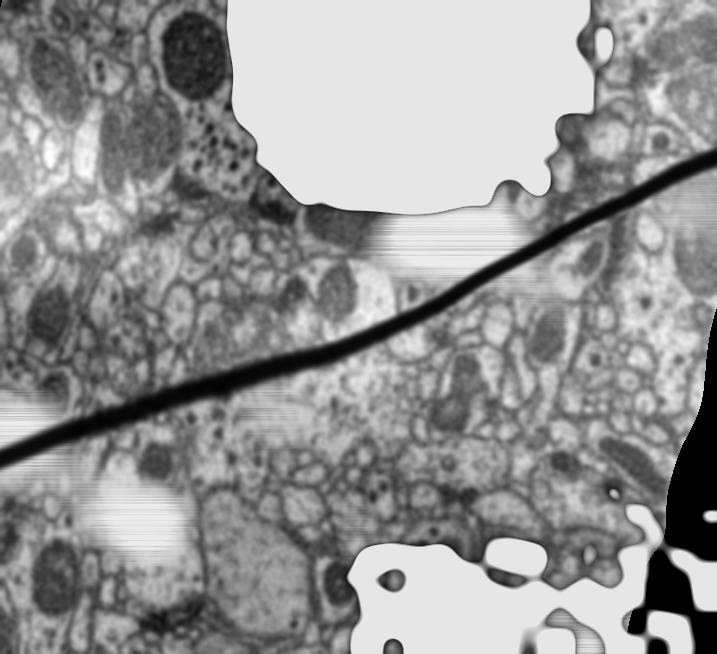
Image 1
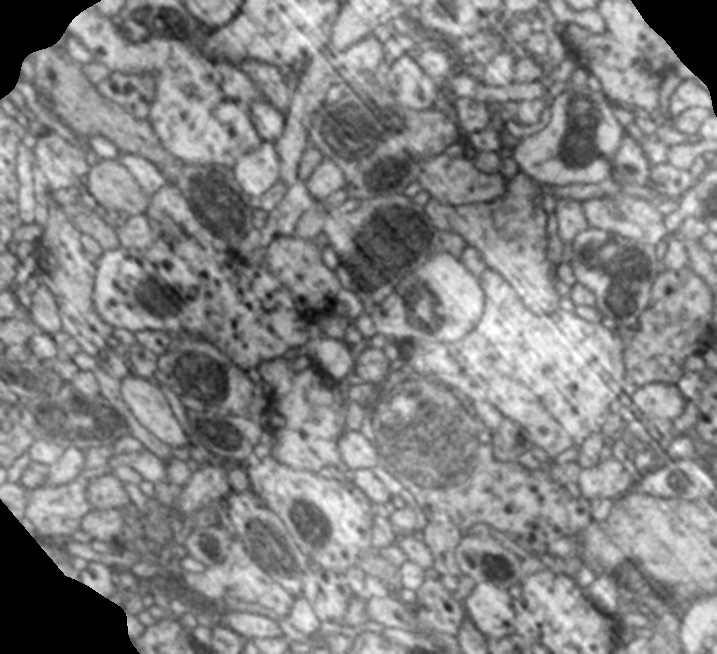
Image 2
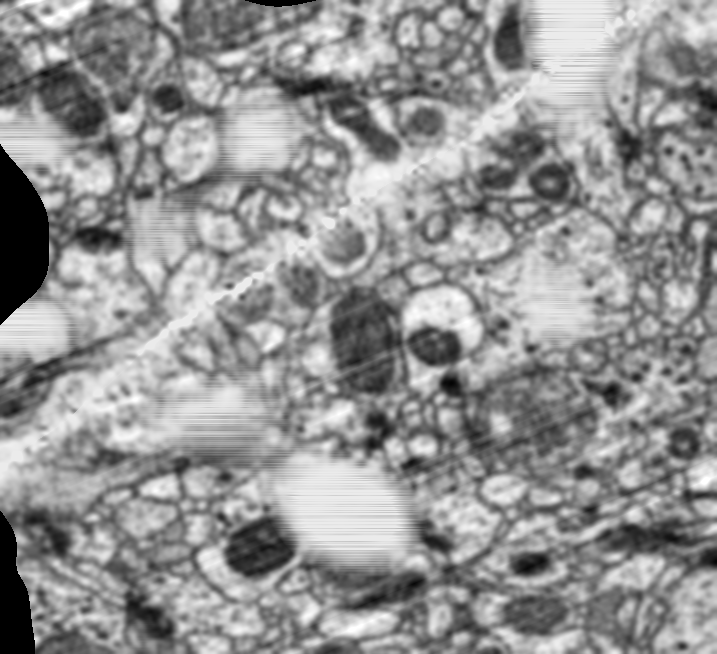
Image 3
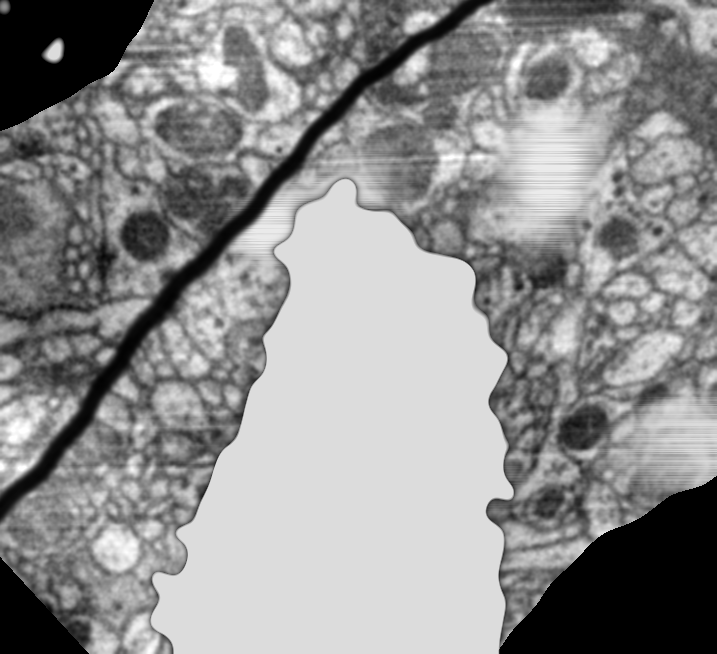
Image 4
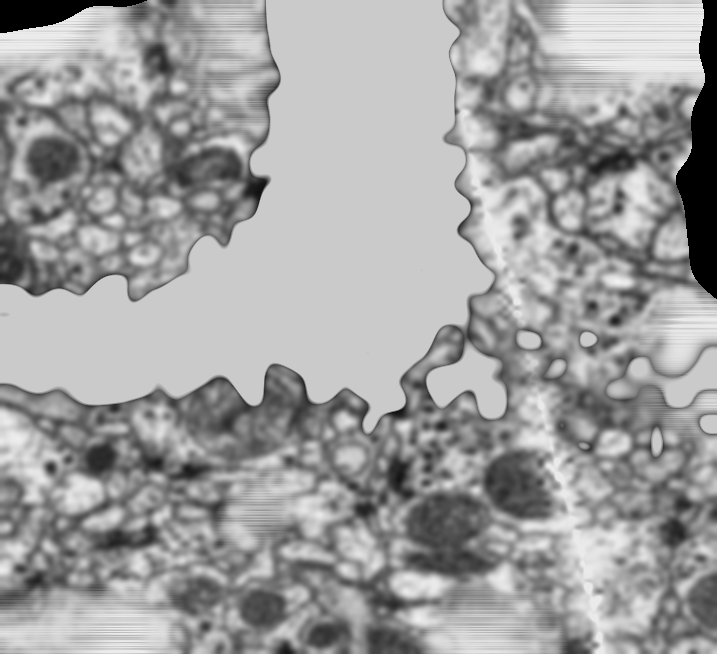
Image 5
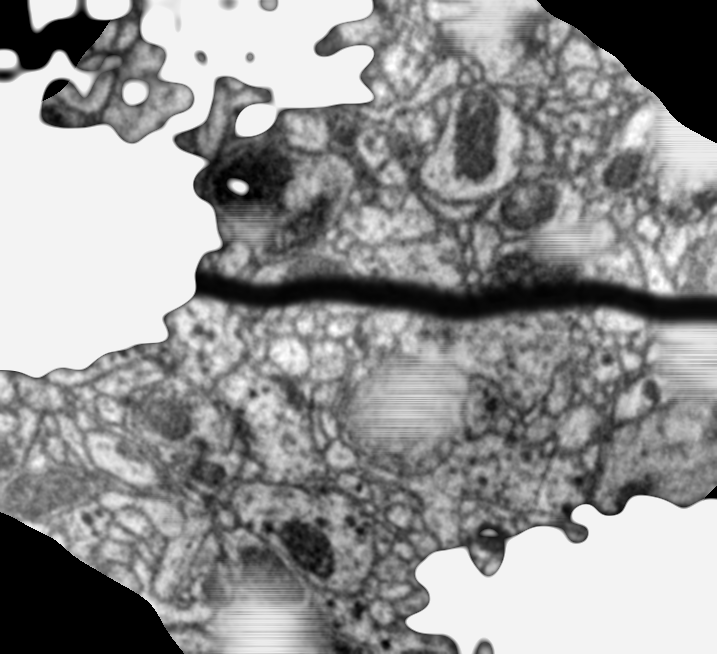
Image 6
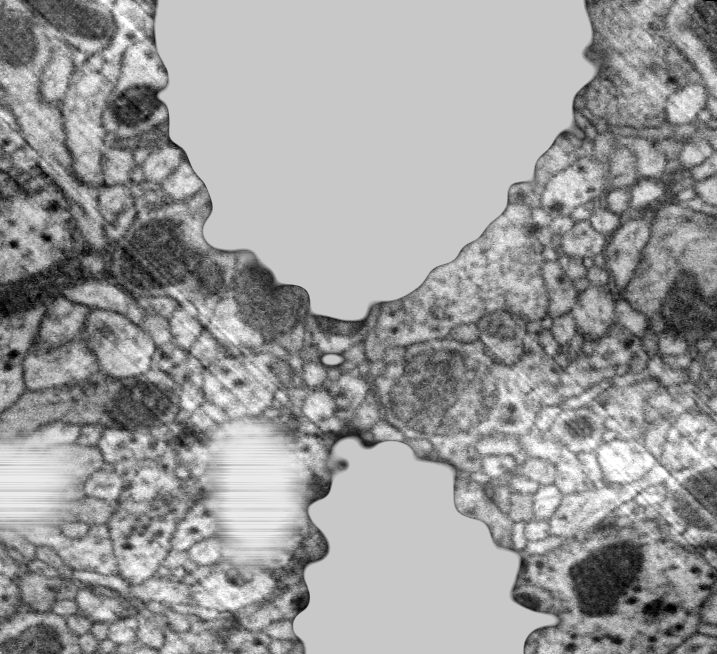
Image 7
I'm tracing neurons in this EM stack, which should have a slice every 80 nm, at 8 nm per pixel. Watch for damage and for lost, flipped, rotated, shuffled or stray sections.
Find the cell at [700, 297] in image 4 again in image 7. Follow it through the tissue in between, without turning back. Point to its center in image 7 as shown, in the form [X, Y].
[141, 532]

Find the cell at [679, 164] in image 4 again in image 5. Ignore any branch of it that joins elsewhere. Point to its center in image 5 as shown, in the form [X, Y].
[655, 466]

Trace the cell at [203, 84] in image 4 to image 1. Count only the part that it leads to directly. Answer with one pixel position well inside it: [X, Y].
[567, 277]

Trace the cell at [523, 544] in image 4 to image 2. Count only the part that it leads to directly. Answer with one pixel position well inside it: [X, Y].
[239, 573]

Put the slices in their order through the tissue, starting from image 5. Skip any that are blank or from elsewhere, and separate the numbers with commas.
5, 1, 3, 2, 6, 7, 4

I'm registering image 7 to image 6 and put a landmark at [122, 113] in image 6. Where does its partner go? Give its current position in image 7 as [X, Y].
[13, 273]

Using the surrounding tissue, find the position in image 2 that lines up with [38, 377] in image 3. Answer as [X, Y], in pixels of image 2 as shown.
[182, 18]

